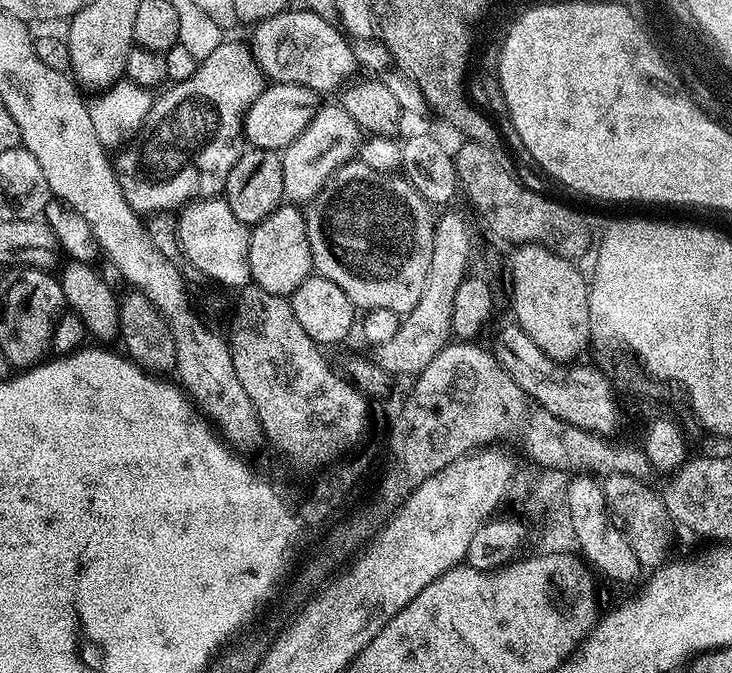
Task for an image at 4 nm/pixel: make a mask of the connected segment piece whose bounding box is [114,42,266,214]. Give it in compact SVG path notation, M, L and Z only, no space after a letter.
M231 42L220 44L214 54L203 57L186 82L165 87L159 93L161 96L153 99L146 118L126 146L121 147L114 156L114 167L126 181L135 207L141 213L155 214L165 209L179 210L193 200L219 197L226 186L226 178L230 178L230 170L234 170L238 158L246 150L244 118L265 87L266 77L256 64L251 47L247 43Z

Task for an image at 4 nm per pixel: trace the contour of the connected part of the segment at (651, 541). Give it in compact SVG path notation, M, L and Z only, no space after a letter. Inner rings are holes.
M615 472L604 489L604 498L606 498L609 523L626 538L627 545L638 558L641 567L655 570L669 559L676 523L666 510L663 497L644 483L646 482L639 477Z

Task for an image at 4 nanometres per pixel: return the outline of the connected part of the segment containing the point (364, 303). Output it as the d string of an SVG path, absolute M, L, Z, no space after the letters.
M359 158L350 164L343 164L306 208L304 221L313 269L319 275L330 278L334 286L340 287L342 294L346 294L346 298L350 298L357 309L368 312L390 310L406 314L418 306L418 298L422 298L422 286L426 286L436 229L432 212L430 205L403 175L379 173Z

